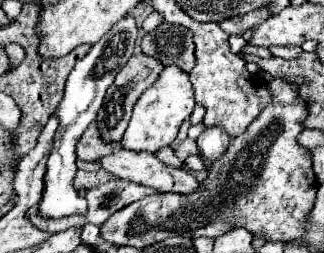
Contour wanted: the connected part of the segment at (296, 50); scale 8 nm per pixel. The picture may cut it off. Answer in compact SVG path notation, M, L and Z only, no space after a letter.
M273 46L269 50L273 56L279 56L279 58L295 58L301 54L299 46Z

